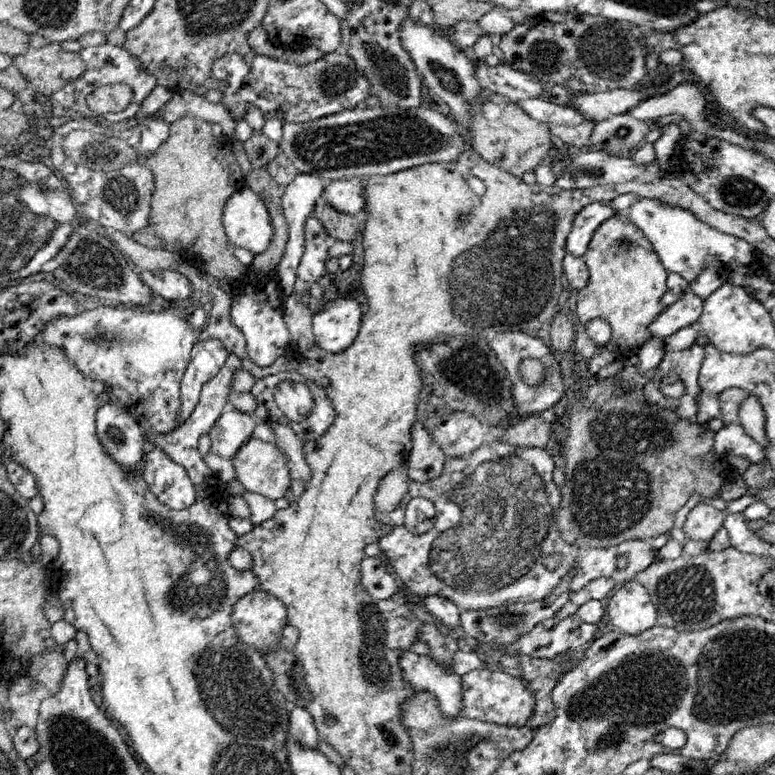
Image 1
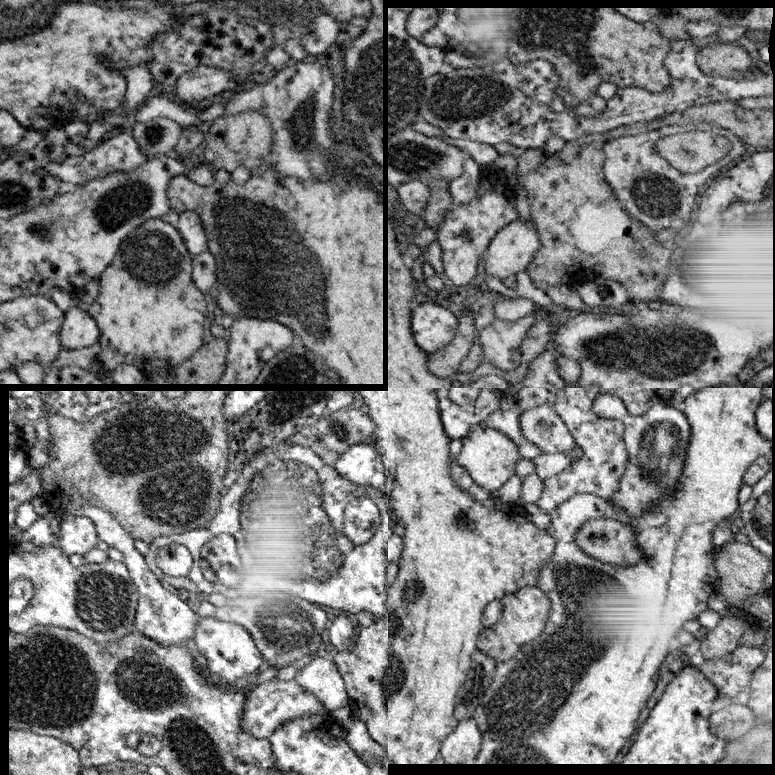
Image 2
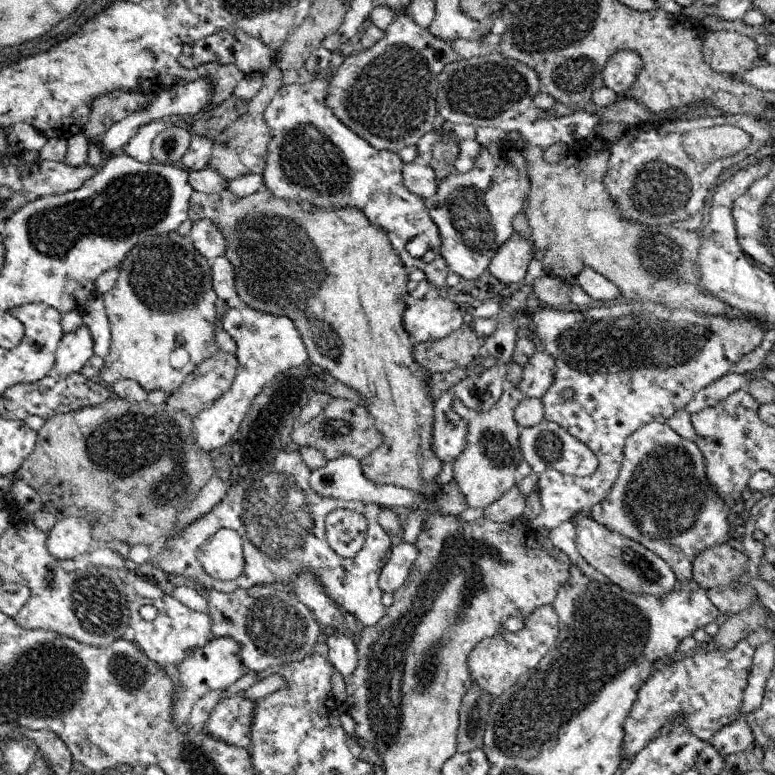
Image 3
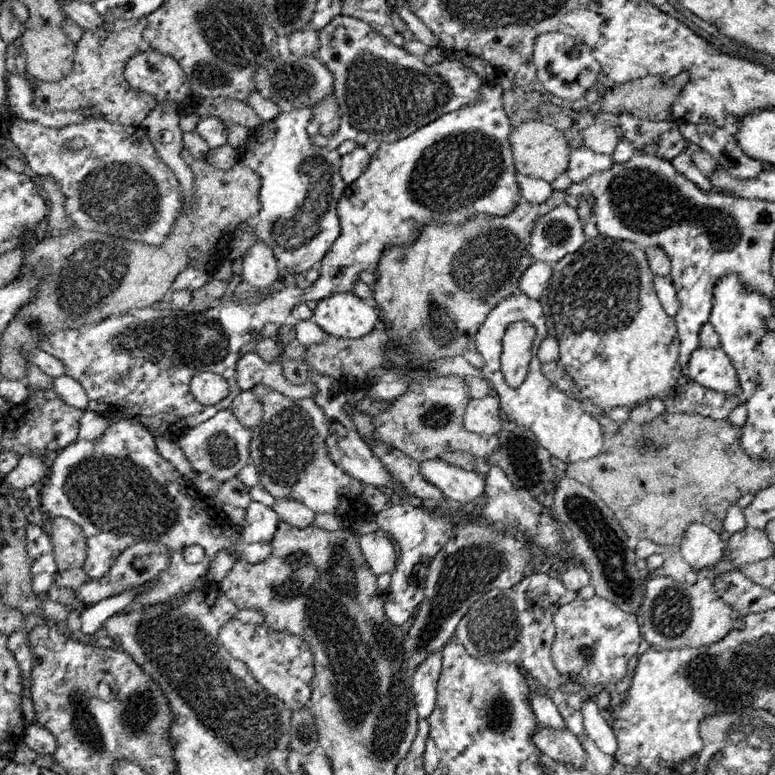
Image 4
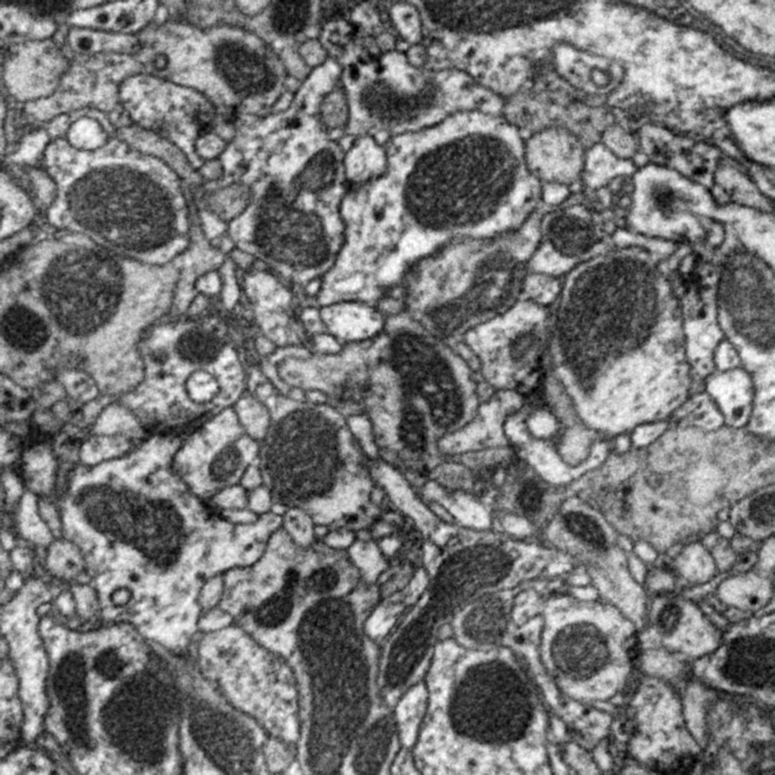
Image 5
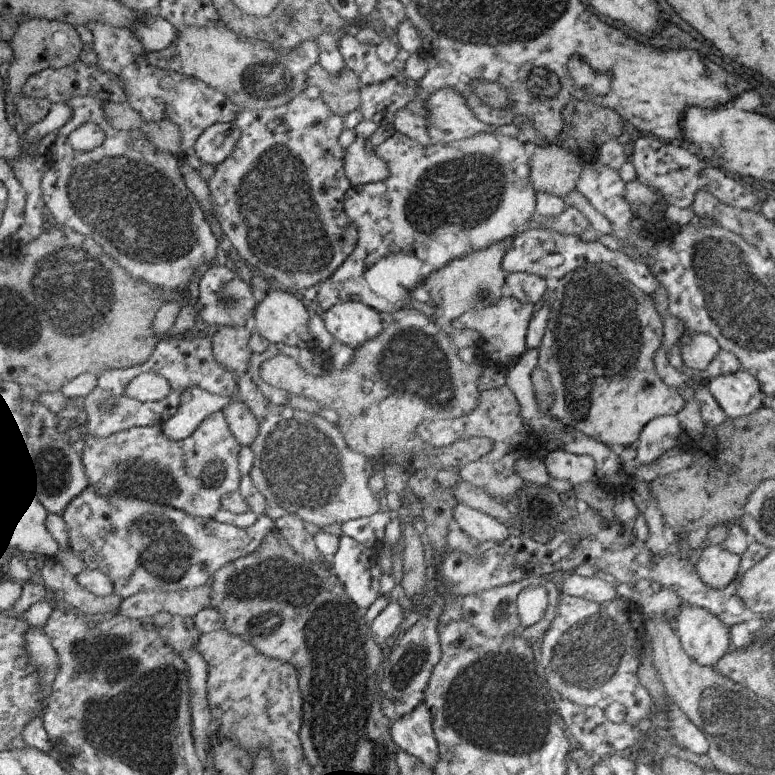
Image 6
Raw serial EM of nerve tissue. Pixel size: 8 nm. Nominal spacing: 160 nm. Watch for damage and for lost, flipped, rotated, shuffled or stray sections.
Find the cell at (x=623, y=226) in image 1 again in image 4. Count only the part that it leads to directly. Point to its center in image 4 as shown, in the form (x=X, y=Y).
(x=618, y=343)

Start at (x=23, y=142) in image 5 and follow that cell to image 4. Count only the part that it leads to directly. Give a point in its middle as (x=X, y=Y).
(x=21, y=102)

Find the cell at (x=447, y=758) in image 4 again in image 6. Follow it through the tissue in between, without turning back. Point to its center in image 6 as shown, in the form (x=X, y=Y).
(x=502, y=749)

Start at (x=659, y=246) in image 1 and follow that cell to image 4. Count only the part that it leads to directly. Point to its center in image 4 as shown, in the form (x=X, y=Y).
(x=707, y=235)

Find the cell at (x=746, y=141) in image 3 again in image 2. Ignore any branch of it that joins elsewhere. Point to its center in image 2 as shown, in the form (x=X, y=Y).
(x=688, y=152)

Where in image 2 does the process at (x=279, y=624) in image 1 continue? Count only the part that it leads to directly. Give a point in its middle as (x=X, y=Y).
(x=523, y=614)

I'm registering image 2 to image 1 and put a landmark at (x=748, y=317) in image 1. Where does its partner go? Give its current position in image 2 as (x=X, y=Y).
(x=21, y=322)

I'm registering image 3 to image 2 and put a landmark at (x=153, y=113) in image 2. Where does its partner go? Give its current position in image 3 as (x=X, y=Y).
(x=158, y=117)

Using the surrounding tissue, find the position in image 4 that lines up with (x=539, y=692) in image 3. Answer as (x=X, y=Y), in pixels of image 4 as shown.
(x=241, y=686)

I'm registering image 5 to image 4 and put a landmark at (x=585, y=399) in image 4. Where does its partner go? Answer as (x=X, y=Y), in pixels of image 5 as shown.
(x=586, y=409)

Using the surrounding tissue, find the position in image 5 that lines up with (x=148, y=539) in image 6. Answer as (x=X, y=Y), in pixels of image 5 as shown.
(x=149, y=539)

